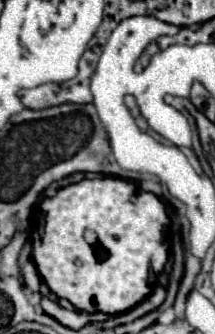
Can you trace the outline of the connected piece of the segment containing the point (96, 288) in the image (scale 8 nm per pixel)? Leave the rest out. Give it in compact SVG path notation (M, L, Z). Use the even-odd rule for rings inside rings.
M118 177L82 179L80 183L60 189L54 197L46 197L42 201L42 211L46 211L44 223L32 233L32 259L40 277L58 299L70 301L78 311L118 315L132 309L152 293L156 277L168 261L168 247L164 245L162 235L168 215L164 203L154 193L142 191L136 183L124 183L124 179ZM86 233L94 233L96 243L88 243Z

